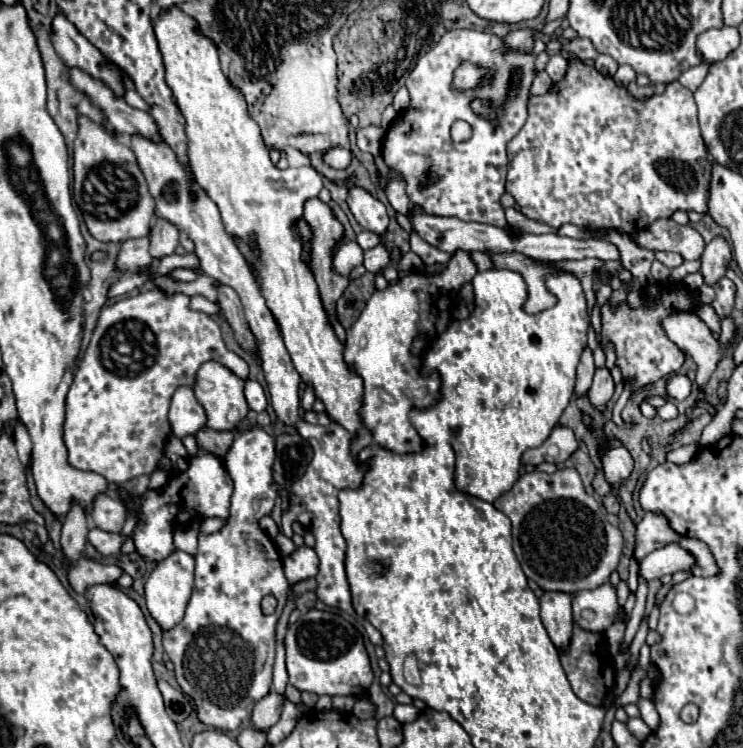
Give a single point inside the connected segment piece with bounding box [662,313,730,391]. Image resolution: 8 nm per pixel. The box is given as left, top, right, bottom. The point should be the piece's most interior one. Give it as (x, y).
(688, 331)

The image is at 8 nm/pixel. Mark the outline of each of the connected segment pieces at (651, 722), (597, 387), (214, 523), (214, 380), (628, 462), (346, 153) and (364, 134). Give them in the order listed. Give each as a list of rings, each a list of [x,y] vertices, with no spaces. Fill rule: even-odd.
[[[640,697],[640,699],[636,701],[636,705],[638,705],[640,717],[646,721],[646,725],[648,725],[650,729],[656,729],[656,727],[658,727],[658,711],[656,711],[654,703],[652,703],[650,699]]]
[[[598,369],[594,373],[594,383],[588,391],[588,399],[590,399],[592,407],[598,409],[600,413],[606,411],[606,405],[608,405],[612,393],[614,393],[614,381],[610,377],[610,371],[608,369]]]
[[[204,519],[204,521],[200,523],[200,533],[216,533],[216,531],[220,531],[224,525],[226,525],[226,521],[222,521],[222,519]]]
[[[210,361],[204,363],[196,375],[196,385],[194,385],[194,393],[196,399],[200,401],[200,405],[206,411],[208,417],[208,427],[214,431],[226,431],[226,429],[234,429],[238,425],[238,421],[242,421],[248,413],[248,405],[244,399],[244,381],[238,379],[230,369]]]
[[[606,441],[606,453],[602,455],[604,475],[610,485],[618,485],[632,473],[632,457],[618,441]]]
[[[328,149],[324,153],[324,161],[334,169],[346,169],[350,165],[352,153],[350,149]]]
[[[370,125],[370,127],[364,127],[364,129],[358,129],[358,147],[362,151],[372,153],[374,157],[380,155],[382,139],[384,139],[384,129],[382,127]]]

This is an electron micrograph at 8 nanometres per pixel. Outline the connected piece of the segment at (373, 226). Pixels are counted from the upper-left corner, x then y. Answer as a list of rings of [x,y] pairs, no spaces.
[[[352,187],[348,189],[348,205],[356,217],[356,221],[368,229],[368,231],[374,231],[382,237],[382,241],[386,239],[386,233],[388,233],[388,223],[390,223],[390,217],[386,213],[386,207],[374,199],[368,191],[364,189],[358,189],[358,187]]]

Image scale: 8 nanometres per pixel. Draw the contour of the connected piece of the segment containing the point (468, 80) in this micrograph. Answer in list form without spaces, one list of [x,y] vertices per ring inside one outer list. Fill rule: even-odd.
[[[462,63],[462,67],[458,67],[458,71],[454,73],[454,87],[458,89],[470,89],[476,87],[482,81],[482,67],[474,67],[472,63]]]

